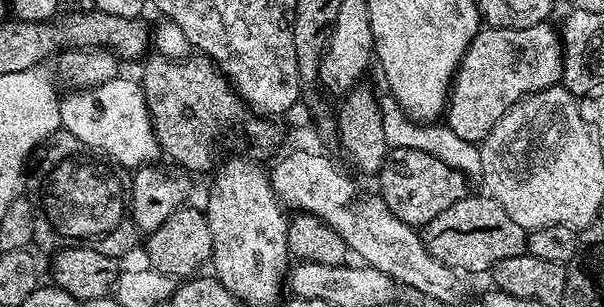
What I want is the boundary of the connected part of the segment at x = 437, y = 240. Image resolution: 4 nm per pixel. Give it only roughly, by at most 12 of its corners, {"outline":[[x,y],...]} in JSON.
{"outline":[[467,194],[420,232],[463,274],[526,252],[527,229]]}

